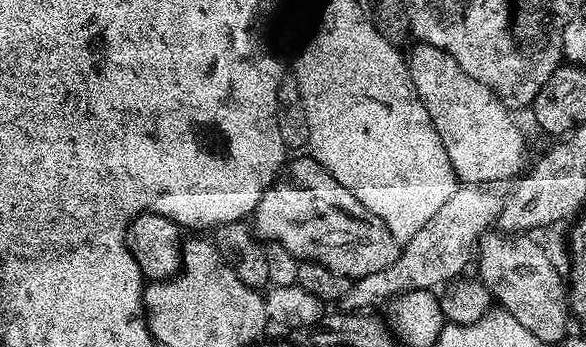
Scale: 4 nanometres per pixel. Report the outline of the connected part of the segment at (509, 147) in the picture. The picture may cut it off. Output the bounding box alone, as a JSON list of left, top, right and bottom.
[406,42,524,184]

